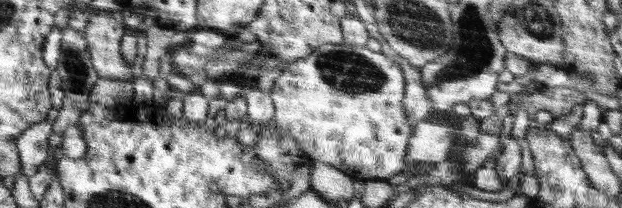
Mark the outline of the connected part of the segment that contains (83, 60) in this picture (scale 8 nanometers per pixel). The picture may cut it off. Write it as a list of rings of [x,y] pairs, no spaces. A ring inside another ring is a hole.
[[[70,27],[61,30],[61,49],[57,60],[60,88],[65,100],[82,112],[89,108],[88,97],[98,78],[83,31]]]

